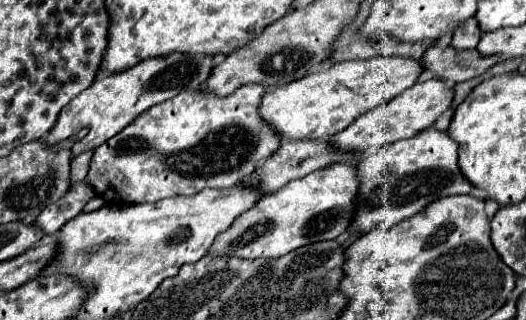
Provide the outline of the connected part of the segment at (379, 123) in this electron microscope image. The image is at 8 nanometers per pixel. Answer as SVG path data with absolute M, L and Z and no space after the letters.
M436 79L420 81L414 87L400 93L390 103L384 103L384 105L360 115L350 127L346 127L344 131L340 131L338 135L332 137L332 145L340 147L344 151L364 151L364 153L370 151L370 153L374 153L374 151L382 149L384 145L414 137L422 129L430 127L432 123L436 123L436 119L444 111L450 109L452 101L454 101L454 87L452 85L448 85L444 81L436 81Z

